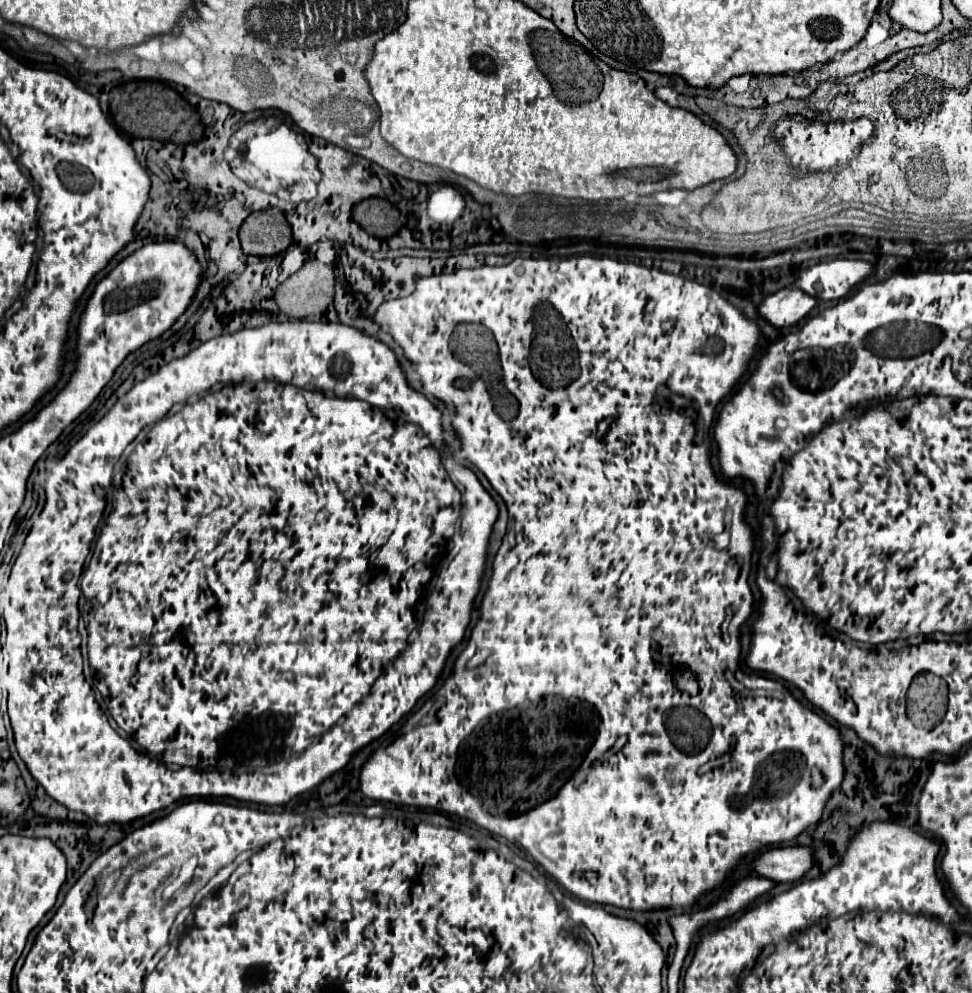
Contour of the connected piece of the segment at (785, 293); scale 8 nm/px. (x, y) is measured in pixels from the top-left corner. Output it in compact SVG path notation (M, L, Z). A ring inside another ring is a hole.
M781 289L763 301L759 313L777 327L791 327L807 317L817 305L815 297L807 297L801 289Z

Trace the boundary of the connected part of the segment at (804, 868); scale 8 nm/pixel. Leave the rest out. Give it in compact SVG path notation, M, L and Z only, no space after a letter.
M779 847L763 853L755 859L753 869L777 883L781 881L797 881L801 879L815 863L815 849L813 847Z

